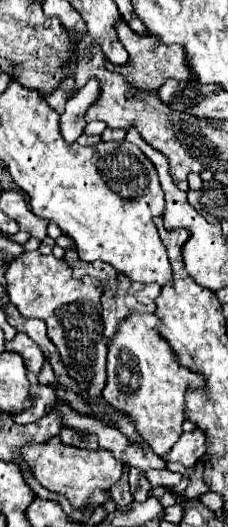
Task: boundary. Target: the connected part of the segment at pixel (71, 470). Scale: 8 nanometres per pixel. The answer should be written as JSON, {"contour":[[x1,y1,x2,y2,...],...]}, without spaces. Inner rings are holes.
{"contour":[[57,437,51,439,47,445,27,445,23,447,21,453,25,461,33,467,35,479,45,489,65,495,75,509,83,509,97,489,103,493,109,493,111,487,117,485,123,475,123,467,113,457,111,451,105,451,105,449,89,451,89,449,73,447,73,445,63,445]]}

